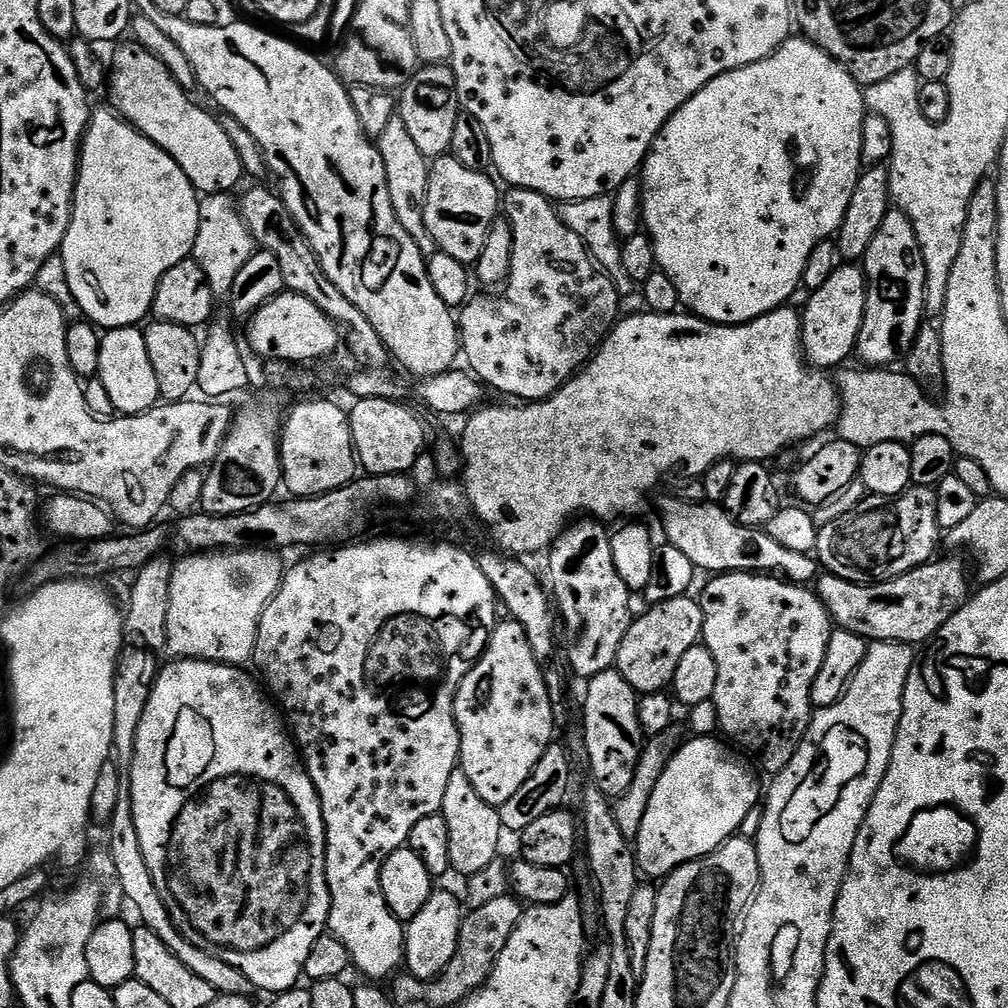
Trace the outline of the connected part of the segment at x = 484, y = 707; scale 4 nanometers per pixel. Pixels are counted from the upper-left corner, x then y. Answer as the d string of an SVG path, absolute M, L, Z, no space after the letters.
M504 618L497 623L486 650L460 683L454 702L454 714L460 731L459 771L470 778L474 790L478 790L482 797L482 802L498 810L506 802L510 802L510 797L522 787L522 782L526 782L526 778L534 774L538 758L546 754L546 750L554 742L555 736L552 735L558 731L550 694L544 681L544 671L534 658L534 650L530 650L530 642L526 642L526 630L522 630L516 620Z

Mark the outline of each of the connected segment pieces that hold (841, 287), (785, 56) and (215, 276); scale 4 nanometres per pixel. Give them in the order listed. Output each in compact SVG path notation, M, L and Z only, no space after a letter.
M856 262L841 263L830 279L812 293L800 318L800 337L804 343L804 359L821 370L839 369L844 359L855 353L858 334L862 330L862 318L866 310L868 280L863 267Z
M796 34L785 40L765 60L736 68L702 86L702 90L694 93L664 123L638 173L638 179L644 185L642 224L648 237L654 242L654 254L659 271L667 274L670 282L678 286L681 305L689 313L712 324L745 324L791 301L794 290L801 287L806 262L810 262L814 246L818 246L818 242L823 240L833 239L840 231L842 218L846 218L846 206L850 206L850 194L854 194L854 186L862 171L860 139L865 115L864 94L852 73L833 56L826 54L826 50L819 48L814 41Z
M214 192L201 199L198 234L192 247L191 259L202 266L202 274L206 274L206 282L210 282L210 290L217 298L231 297L234 278L238 278L242 266L258 251L256 239L250 234L237 201L232 198L227 192Z

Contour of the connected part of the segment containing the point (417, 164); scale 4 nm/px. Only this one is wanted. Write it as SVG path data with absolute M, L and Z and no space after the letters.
M397 115L386 125L386 130L378 137L378 147L382 154L382 162L386 162L386 182L390 186L390 202L394 202L394 214L398 214L398 222L402 222L402 230L414 238L418 250L426 258L438 251L434 238L430 238L430 230L426 230L424 203L428 189L429 157L418 150L414 138L410 138L410 130L406 130L406 122Z

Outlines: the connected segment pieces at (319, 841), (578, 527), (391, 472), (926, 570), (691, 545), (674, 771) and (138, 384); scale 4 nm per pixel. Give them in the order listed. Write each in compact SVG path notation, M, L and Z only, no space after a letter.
M179 658L173 659L168 663L165 663L161 667L159 674L156 675L156 681L150 694L150 702L146 702L146 714L142 714L142 722L138 722L138 738L134 742L132 769L126 774L132 783L130 794L132 795L132 805L134 806L134 827L138 830L138 839L142 845L142 855L146 858L146 866L150 869L150 878L154 878L154 886L158 886L158 894L162 894L162 898L170 910L170 918L176 923L177 930L186 939L195 940L197 946L218 958L222 958L222 962L230 962L230 966L234 966L234 970L242 970L242 974L246 974L246 978L250 978L253 989L260 991L261 988L262 991L268 992L267 994L285 992L297 987L301 983L304 976L304 967L306 966L306 957L309 956L311 948L314 947L314 942L318 942L318 938L325 935L328 919L330 918L330 886L326 882L326 870L324 869L326 866L326 822L322 818L320 795L310 778L307 768L304 767L303 759L291 735L286 731L285 721L282 719L277 705L269 699L265 689L259 683L256 685L244 673L245 669L243 667L231 664L216 664L212 660L182 660Z
M580 518L569 523L564 533L556 539L547 553L548 572L552 575L550 592L554 597L555 607L558 609L558 620L562 625L562 640L568 643L567 665L583 678L591 678L602 674L606 669L616 663L618 646L622 638L626 638L626 630L632 625L634 611L632 612L633 593L629 592L626 582L618 575L614 566L614 550L609 529L603 523L592 518Z
M366 398L356 400L348 412L352 447L356 449L356 459L368 476L399 476L411 473L412 467L420 460L424 447L428 444L428 428L424 420L404 402Z
M940 559L874 584L855 584L846 578L824 574L815 581L814 591L832 616L836 628L844 628L869 642L893 640L920 646L931 640L970 596L963 562Z
M681 498L664 500L660 504L660 520L668 535L665 536L667 543L678 546L678 550L682 550L682 554L686 554L686 558L690 558L701 573L783 574L789 581L803 585L817 579L818 561L815 555L781 546L770 538L764 528L742 526L719 503L696 503Z
M698 736L681 744L669 758L666 770L662 770L662 778L658 778L658 786L654 786L654 794L650 794L650 806L646 806L646 818L642 818L642 830L638 830L634 841L636 866L645 877L663 878L674 869L718 850L718 846L739 833L742 818L761 803L762 784L760 788L752 773L753 765L743 755L735 754L740 755L723 739Z
M139 327L109 328L101 335L98 379L106 386L106 394L110 394L110 402L114 402L117 413L138 416L161 403L158 374L154 374L154 366L150 366L146 338Z

